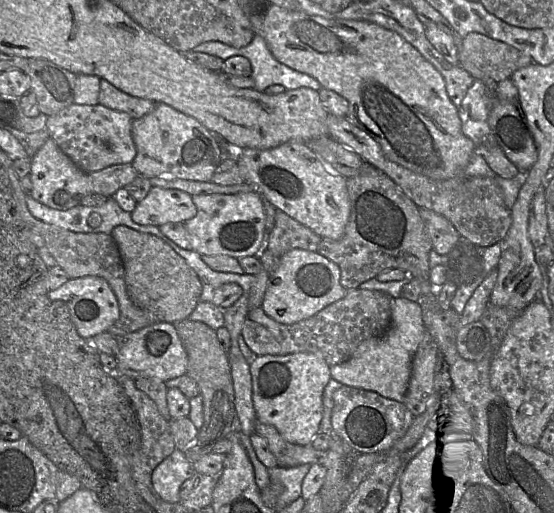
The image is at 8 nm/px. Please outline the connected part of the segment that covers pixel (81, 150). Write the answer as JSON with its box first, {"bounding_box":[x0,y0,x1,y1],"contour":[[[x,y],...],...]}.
{"bounding_box":[47,104,137,173],"contour":[[[71,104],[47,118],[49,136],[86,173],[112,165],[132,163],[137,150],[132,138],[133,119],[124,112],[97,105]]]}

